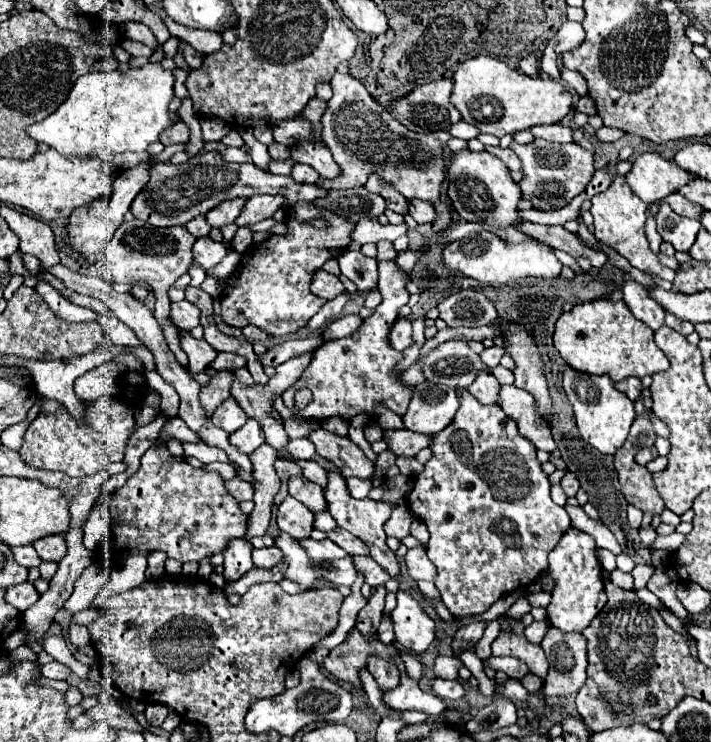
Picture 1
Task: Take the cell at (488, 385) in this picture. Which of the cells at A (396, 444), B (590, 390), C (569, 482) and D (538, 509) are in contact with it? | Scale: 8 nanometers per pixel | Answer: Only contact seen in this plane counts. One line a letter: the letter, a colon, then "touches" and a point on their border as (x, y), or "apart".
A: apart
B: apart
C: apart
D: touches (480, 401)

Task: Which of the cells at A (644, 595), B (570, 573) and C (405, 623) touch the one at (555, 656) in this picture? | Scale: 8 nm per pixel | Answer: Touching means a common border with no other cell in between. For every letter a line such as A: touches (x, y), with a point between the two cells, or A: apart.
A: apart
B: touches (566, 631)
C: apart

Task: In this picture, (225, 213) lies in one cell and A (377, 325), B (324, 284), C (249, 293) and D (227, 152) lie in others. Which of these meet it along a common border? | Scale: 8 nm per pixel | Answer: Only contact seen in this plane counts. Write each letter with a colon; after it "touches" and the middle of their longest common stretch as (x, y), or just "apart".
A: apart
B: apart
C: apart
D: apart

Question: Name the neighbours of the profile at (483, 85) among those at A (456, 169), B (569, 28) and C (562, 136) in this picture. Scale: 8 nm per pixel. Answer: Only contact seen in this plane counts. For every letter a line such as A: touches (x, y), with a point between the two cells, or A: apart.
A: apart
B: touches (554, 78)
C: touches (544, 124)

